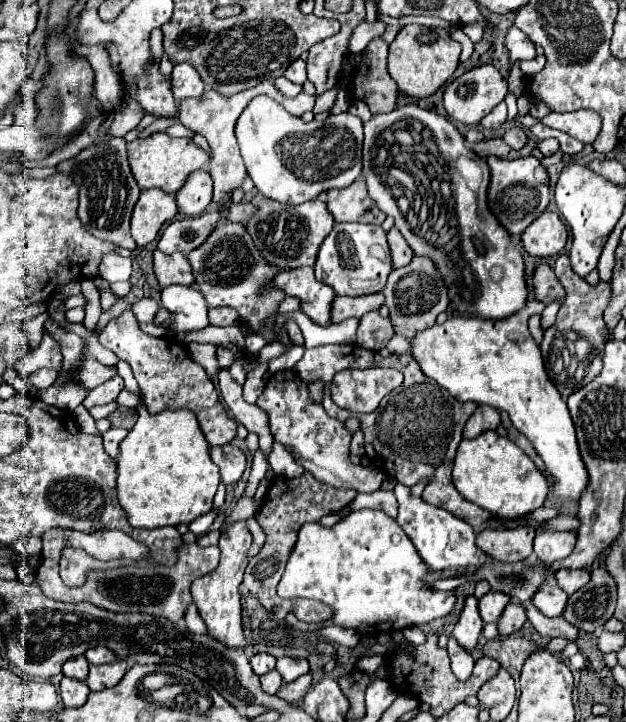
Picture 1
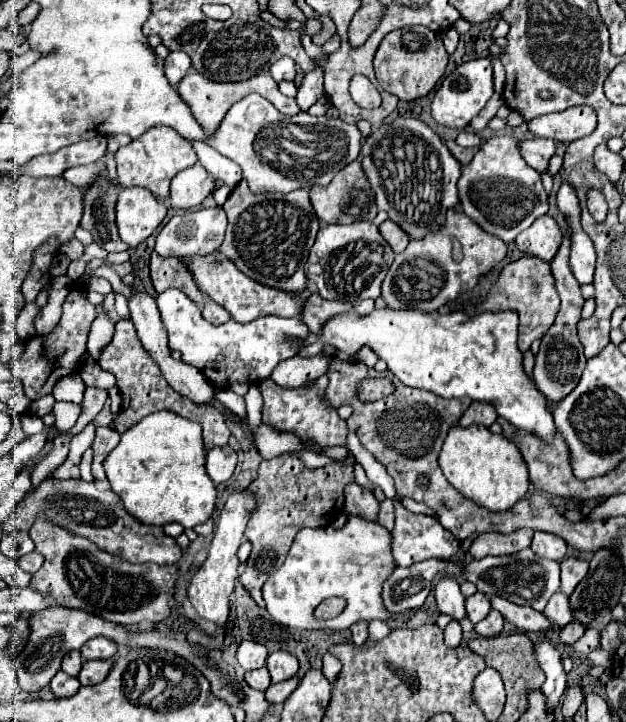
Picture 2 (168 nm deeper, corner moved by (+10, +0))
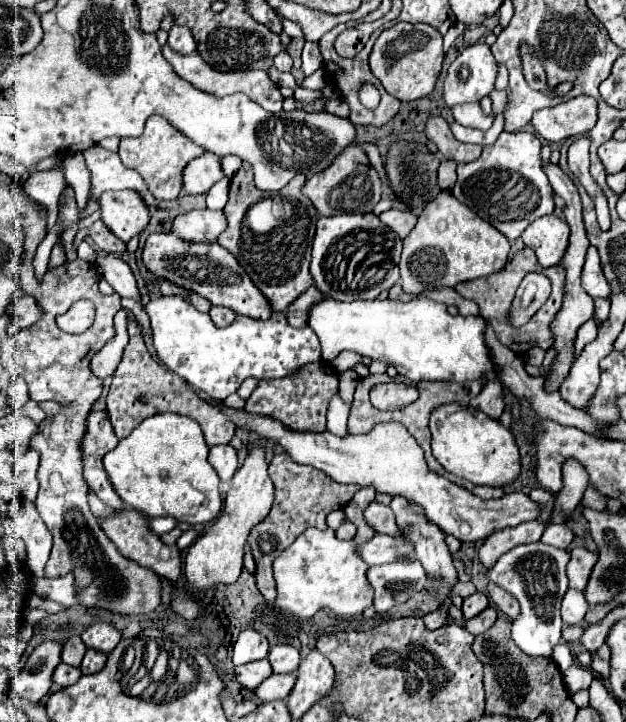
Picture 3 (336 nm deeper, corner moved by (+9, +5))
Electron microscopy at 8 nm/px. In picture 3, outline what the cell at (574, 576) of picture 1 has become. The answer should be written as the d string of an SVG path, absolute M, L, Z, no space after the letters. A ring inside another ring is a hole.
M573 548L571 550L571 560L567 564L567 578L569 578L569 588L583 590L587 586L587 578L591 574L591 568L597 562L597 554L589 552L587 548Z

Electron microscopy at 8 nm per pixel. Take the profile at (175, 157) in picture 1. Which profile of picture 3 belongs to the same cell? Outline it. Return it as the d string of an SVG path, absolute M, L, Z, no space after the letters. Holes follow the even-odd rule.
M151 116L145 124L145 132L137 138L123 138L119 144L119 156L121 162L127 168L133 168L141 174L141 178L147 182L149 192L157 200L173 200L181 192L181 170L197 156L201 156L205 150L201 146L193 144L189 138L185 138L179 130L175 130L165 118Z

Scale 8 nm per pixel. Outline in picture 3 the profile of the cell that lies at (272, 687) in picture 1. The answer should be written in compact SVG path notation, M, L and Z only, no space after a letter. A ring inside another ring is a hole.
M257 660L243 666L235 666L237 682L241 682L245 688L257 688L263 680L267 680L273 674L269 660Z

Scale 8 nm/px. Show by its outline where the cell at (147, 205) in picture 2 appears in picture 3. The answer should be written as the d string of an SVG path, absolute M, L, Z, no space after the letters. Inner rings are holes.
M135 190L105 192L99 198L101 220L113 230L117 238L129 242L141 234L149 224L149 206Z

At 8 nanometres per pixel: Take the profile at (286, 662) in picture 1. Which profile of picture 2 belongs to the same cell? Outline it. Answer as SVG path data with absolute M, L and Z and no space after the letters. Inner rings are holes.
M276 651L276 653L268 655L266 667L272 675L272 683L280 683L280 681L290 679L290 677L296 675L298 659L294 655L290 655L288 651Z

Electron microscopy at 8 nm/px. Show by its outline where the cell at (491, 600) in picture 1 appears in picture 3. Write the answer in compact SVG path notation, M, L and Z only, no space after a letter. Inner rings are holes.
M475 592L473 596L469 596L469 598L465 598L465 600L463 600L463 608L461 608L461 610L463 610L465 620L469 620L469 618L477 616L479 612L483 612L487 606L489 606L487 596L485 596L485 594L481 594L481 592Z

